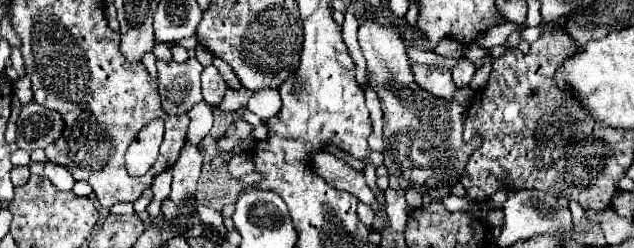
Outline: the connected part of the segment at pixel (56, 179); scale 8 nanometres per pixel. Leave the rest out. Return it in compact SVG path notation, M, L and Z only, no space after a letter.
M49 160L47 162L31 162L29 170L35 176L45 176L57 190L63 190L63 192L71 190L75 184L75 178L71 178L69 170L63 170L55 162L49 162Z

